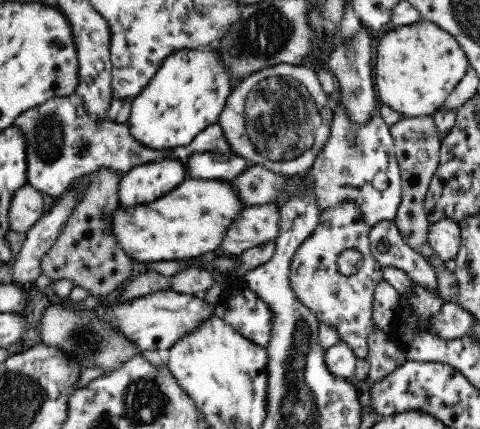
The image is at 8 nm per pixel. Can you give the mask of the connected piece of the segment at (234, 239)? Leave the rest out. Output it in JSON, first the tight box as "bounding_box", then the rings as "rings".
{"bounding_box":[219,204,282,256],"rings":[[[264,204],[247,207],[225,237],[219,252],[230,256],[240,255],[250,248],[275,243],[279,238],[282,218],[280,205]]]}

